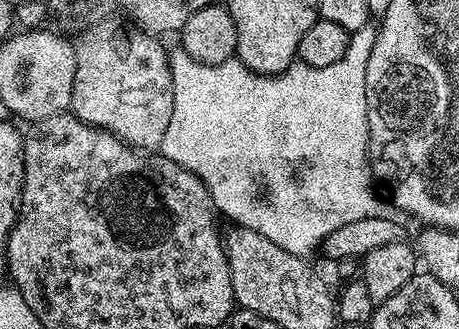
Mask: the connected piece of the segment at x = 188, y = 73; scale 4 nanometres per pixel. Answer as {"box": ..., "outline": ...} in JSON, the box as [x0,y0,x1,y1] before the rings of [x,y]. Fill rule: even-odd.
{"box":[161,22,401,258],"outline":[[[369,22],[361,26],[361,30],[351,33],[349,46],[337,62],[330,66],[309,66],[302,62],[291,64],[284,72],[276,76],[262,76],[246,68],[238,58],[232,58],[220,64],[202,64],[182,50],[172,51],[171,93],[173,94],[173,118],[169,118],[169,126],[165,126],[165,134],[161,145],[161,154],[177,166],[189,170],[207,187],[211,200],[220,213],[223,212],[232,221],[232,225],[249,230],[257,230],[257,234],[269,238],[269,242],[281,246],[281,250],[289,250],[289,254],[297,254],[304,258],[310,252],[318,253],[325,238],[333,234],[348,222],[358,222],[360,218],[389,218],[399,220],[401,213],[386,195],[379,196],[380,189],[371,174],[371,162],[367,154],[367,99],[365,98],[365,66],[369,66],[369,54],[373,52],[376,25]]]}

